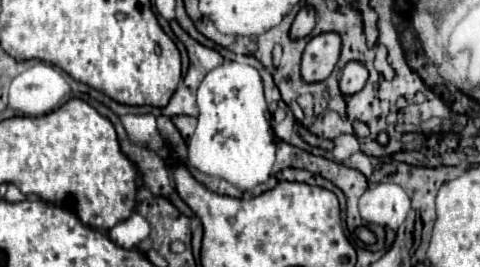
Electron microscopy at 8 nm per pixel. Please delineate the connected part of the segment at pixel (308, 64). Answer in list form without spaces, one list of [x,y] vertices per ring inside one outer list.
[[[320,33],[310,39],[302,55],[302,77],[304,81],[322,81],[326,79],[340,57],[342,39],[338,33]]]

